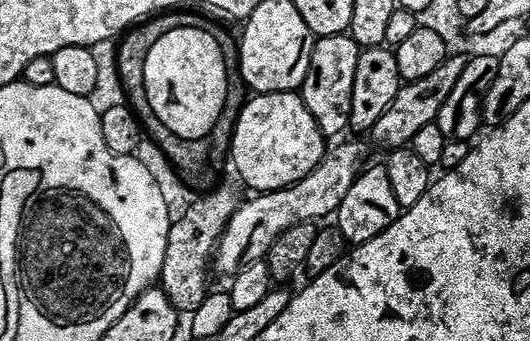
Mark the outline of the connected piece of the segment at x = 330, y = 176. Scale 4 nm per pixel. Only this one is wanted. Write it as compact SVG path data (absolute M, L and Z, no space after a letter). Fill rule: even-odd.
M352 139L349 143L338 144L337 147L329 146L318 166L289 187L253 194L253 199L248 199L245 203L243 200L216 242L216 254L212 256L211 270L215 274L217 271L220 275L231 277L240 270L245 260L263 260L270 245L274 245L274 241L290 225L320 221L323 215L331 216L365 166L364 147L358 140Z

